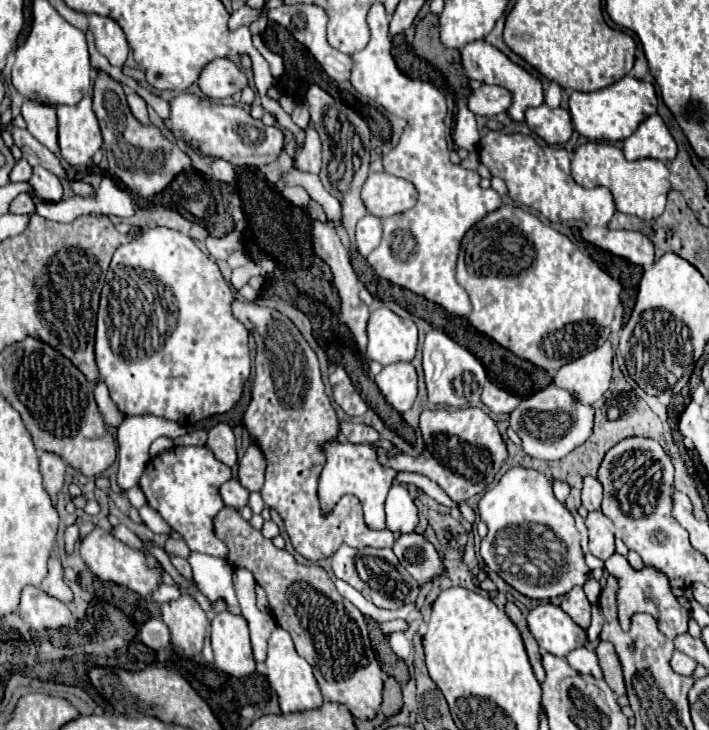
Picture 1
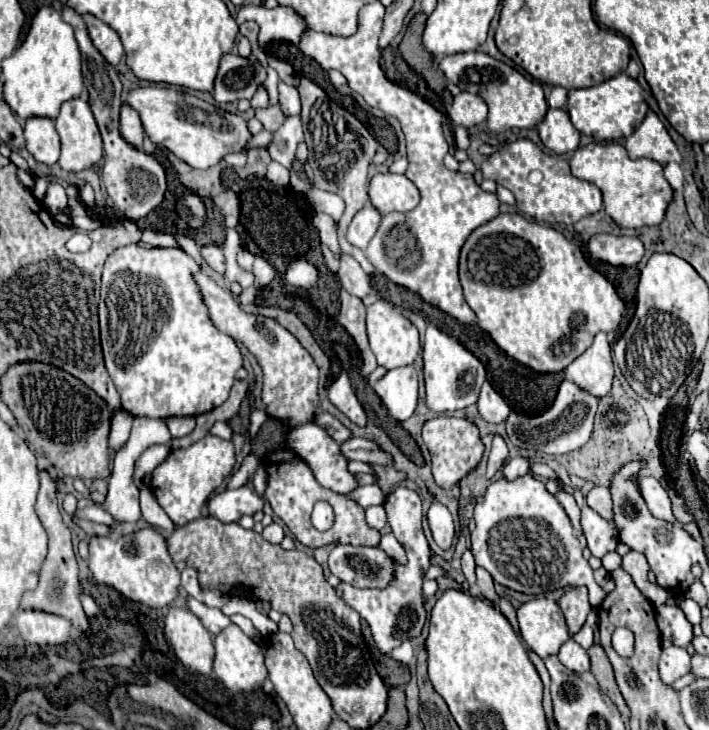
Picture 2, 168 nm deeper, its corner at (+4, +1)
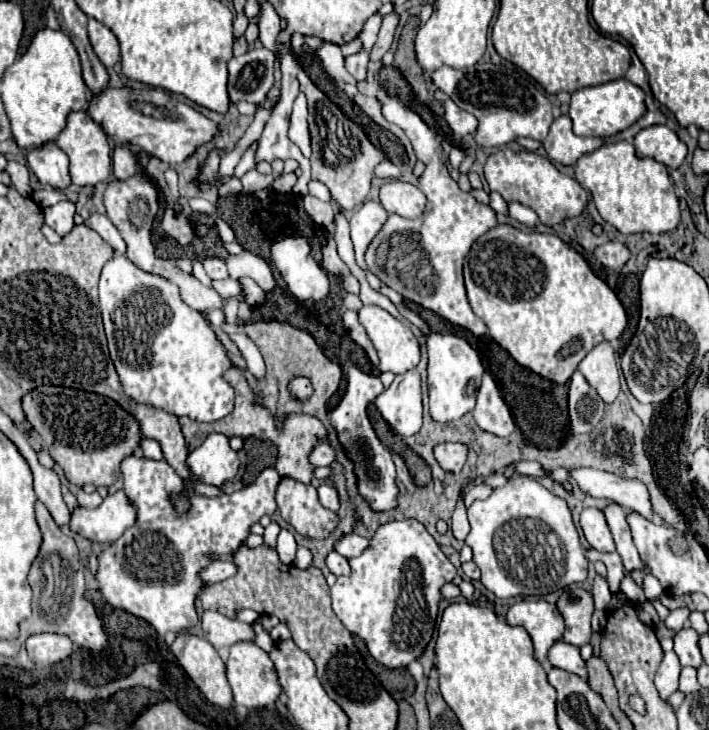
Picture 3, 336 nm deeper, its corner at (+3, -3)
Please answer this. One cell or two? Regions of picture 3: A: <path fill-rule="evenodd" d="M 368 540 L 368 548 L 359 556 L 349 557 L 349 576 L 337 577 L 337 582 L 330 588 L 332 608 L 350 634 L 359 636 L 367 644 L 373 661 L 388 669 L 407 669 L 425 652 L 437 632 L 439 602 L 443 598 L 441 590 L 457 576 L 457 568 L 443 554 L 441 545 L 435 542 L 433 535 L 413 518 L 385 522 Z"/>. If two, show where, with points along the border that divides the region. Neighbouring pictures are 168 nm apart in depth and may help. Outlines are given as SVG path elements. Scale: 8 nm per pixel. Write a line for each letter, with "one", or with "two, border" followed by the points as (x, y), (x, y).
A: one

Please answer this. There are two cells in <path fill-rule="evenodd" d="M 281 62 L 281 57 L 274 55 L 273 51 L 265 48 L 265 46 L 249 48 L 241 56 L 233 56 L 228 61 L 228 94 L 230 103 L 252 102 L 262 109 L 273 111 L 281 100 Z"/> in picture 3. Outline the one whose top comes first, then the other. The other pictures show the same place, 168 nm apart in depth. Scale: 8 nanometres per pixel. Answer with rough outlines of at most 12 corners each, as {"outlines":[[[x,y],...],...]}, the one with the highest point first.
{"outlines":[[[249,48],[228,61],[230,103],[261,104],[276,55]],[[281,57],[274,60],[273,87],[258,107],[273,111],[281,100]]]}

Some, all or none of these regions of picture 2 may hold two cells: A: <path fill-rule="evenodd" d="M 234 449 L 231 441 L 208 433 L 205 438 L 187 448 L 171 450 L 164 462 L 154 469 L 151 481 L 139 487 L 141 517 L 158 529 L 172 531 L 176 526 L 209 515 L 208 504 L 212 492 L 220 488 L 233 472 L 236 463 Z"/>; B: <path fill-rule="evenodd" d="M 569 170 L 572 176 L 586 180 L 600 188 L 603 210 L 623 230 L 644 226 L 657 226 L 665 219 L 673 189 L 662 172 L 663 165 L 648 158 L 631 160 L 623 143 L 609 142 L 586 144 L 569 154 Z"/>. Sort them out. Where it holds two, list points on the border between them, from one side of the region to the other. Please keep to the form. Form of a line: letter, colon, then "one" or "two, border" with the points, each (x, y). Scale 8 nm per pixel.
A: two, border (148, 484), (156, 502), (175, 526)
B: one

